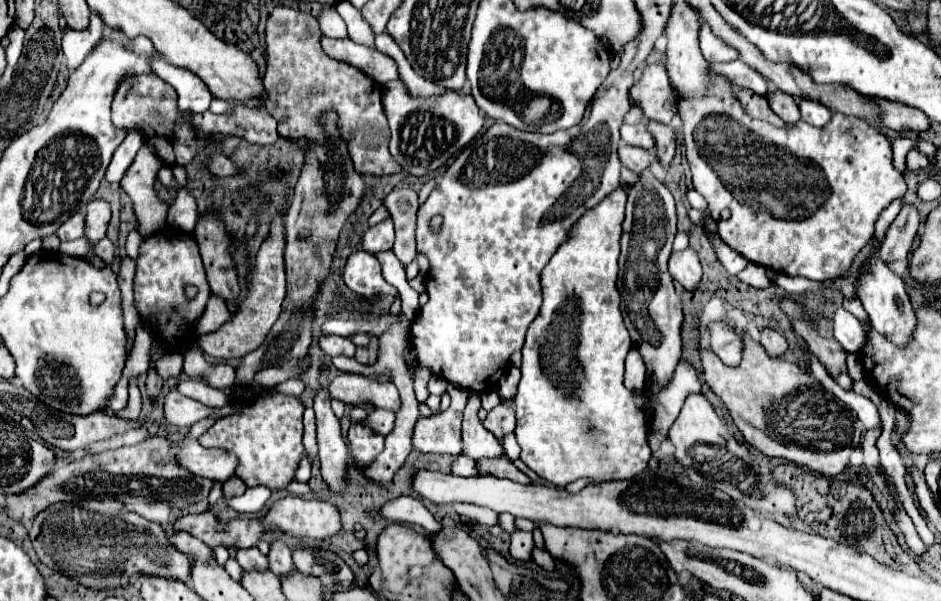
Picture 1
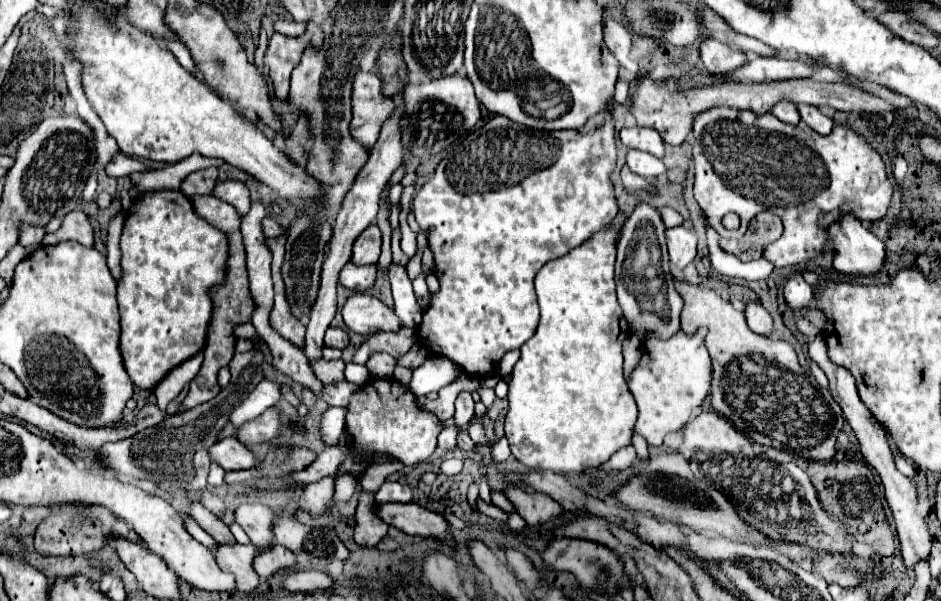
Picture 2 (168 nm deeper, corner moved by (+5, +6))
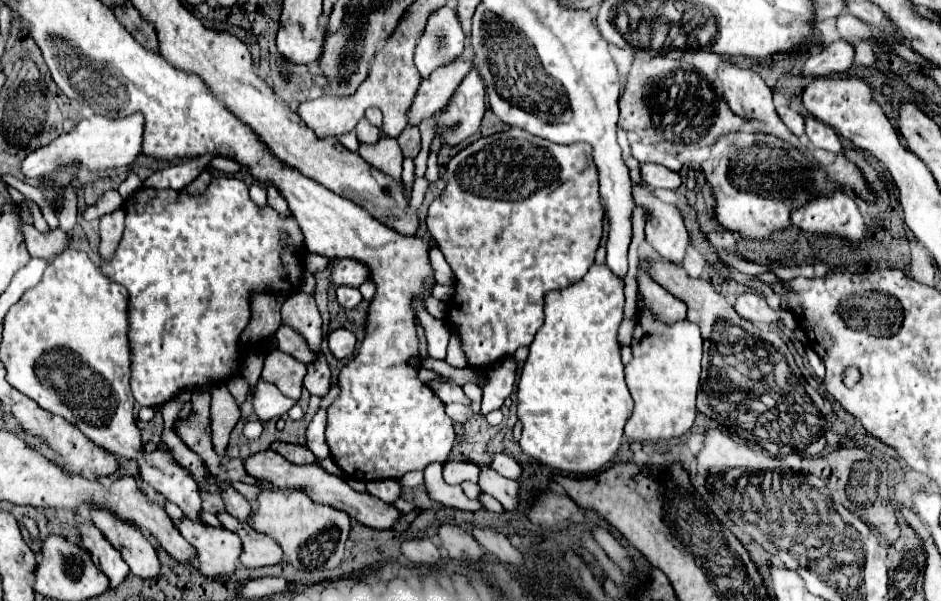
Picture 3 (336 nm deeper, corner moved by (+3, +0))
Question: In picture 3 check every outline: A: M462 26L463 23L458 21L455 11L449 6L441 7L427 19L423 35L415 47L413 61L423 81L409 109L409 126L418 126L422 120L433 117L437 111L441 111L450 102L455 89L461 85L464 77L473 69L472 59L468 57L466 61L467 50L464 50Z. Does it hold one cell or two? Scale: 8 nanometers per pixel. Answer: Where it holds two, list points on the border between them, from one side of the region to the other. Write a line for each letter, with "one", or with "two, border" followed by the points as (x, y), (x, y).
A: two, border (465, 53), (460, 53), (448, 62), (439, 65), (423, 79)

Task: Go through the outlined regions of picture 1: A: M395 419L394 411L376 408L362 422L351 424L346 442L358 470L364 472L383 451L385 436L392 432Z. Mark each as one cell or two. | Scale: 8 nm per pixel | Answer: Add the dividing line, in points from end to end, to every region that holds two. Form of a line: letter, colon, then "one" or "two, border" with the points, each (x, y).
A: two, border (361, 422), (373, 430), (384, 436)

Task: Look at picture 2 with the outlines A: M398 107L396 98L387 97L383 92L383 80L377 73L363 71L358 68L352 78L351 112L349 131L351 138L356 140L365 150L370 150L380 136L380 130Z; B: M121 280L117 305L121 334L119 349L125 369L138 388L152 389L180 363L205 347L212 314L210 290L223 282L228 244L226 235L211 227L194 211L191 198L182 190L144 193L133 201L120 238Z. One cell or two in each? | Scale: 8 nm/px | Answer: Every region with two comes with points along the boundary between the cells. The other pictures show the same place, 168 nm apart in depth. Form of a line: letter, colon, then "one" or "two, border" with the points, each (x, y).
A: one
B: one

